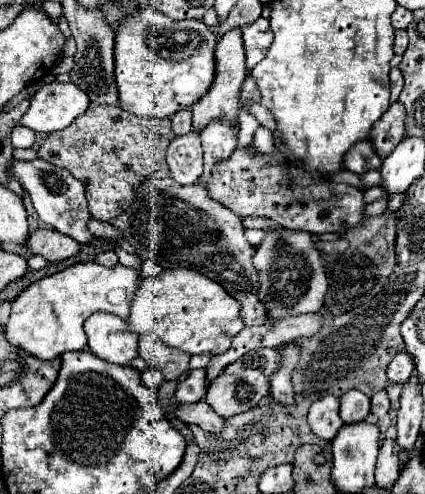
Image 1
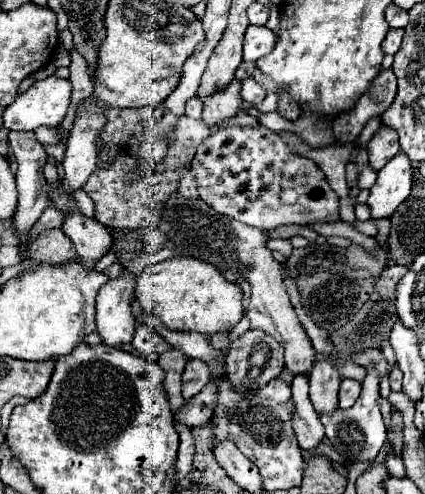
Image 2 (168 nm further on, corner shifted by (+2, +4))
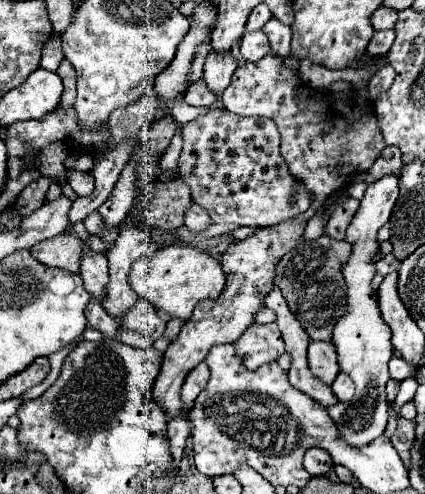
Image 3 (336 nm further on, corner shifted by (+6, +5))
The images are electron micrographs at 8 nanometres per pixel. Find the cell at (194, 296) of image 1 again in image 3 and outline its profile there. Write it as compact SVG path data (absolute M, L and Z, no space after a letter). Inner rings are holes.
M172 244L154 252L154 256L142 258L132 266L130 286L142 298L148 298L158 310L168 312L170 316L188 320L194 306L204 298L220 296L226 276L220 268L220 262L212 258L206 250L200 250L190 244Z

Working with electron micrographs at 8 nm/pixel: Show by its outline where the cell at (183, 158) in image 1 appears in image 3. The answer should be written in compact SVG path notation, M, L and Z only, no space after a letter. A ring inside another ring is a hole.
M192 204L190 208L188 208L188 212L186 212L186 222L184 222L186 226L188 226L188 230L192 230L192 232L204 232L204 230L208 230L210 226L212 226L212 220L210 220L210 216L204 212L204 208L198 208L198 204Z

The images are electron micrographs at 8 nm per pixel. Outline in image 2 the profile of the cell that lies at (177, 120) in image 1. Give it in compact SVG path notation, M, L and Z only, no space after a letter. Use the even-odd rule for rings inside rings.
M192 97L190 101L186 101L186 117L190 117L190 119L202 117L202 101L198 97Z

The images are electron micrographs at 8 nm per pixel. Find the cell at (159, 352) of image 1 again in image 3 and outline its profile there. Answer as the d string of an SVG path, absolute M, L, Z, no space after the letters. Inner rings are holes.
M138 298L134 308L130 308L126 316L122 316L122 326L142 332L144 336L150 336L152 340L158 340L164 334L166 322L156 314L156 308L150 306L148 300Z

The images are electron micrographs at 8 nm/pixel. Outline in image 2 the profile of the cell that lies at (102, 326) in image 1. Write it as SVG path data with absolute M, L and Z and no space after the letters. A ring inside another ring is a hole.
M124 269L122 277L112 279L102 287L96 299L96 333L108 347L130 343L136 331L136 321L130 311L130 299L136 289L136 277Z

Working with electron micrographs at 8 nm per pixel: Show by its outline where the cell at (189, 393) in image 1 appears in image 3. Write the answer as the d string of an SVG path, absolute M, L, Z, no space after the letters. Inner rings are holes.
M206 362L198 364L198 366L188 374L188 378L186 378L184 386L182 386L182 402L184 402L184 406L186 406L188 410L190 410L190 406L194 404L196 396L198 396L198 394L202 392L202 388L206 386L208 376L210 376L210 370L208 370Z

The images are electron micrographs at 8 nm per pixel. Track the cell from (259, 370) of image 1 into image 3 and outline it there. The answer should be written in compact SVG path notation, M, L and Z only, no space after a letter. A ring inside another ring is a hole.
M252 324L240 340L234 342L234 348L244 358L248 370L256 370L264 362L276 360L284 352L284 340L276 324Z

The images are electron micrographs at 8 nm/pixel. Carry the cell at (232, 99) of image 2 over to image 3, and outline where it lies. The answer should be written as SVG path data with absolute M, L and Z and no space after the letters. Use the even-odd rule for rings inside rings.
M214 48L208 52L206 56L206 64L204 64L204 82L208 84L208 88L216 94L222 96L222 92L228 88L234 70L238 68L238 62L232 54L228 56L218 56L214 52Z

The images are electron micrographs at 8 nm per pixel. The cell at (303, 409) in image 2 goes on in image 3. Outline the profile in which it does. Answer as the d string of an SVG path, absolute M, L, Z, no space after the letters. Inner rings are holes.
M310 448L304 456L304 468L312 474L312 476L320 476L326 474L330 468L334 466L334 462L330 460L330 454L326 450L316 450Z

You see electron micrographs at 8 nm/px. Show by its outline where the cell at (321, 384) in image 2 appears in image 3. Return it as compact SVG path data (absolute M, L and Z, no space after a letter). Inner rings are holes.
M310 340L308 344L308 364L314 376L318 376L322 382L332 384L334 378L340 372L338 360L336 360L336 348L332 342L316 342Z

